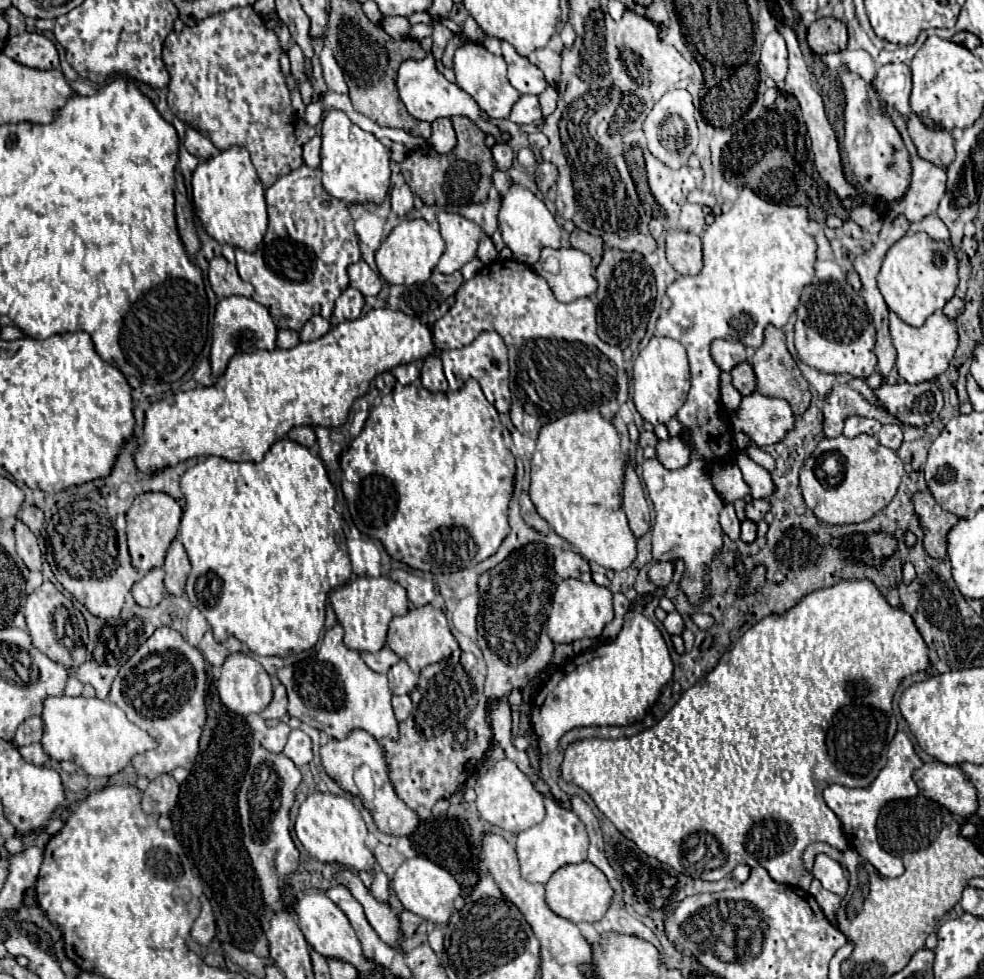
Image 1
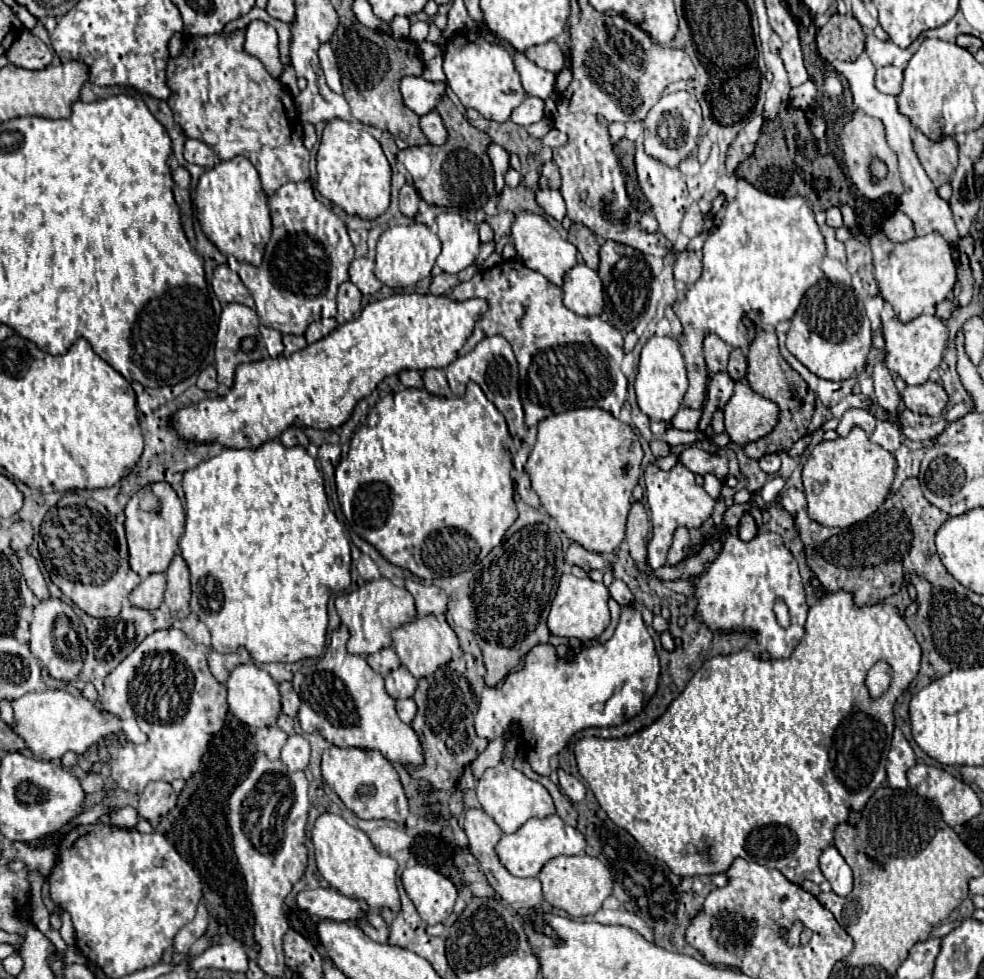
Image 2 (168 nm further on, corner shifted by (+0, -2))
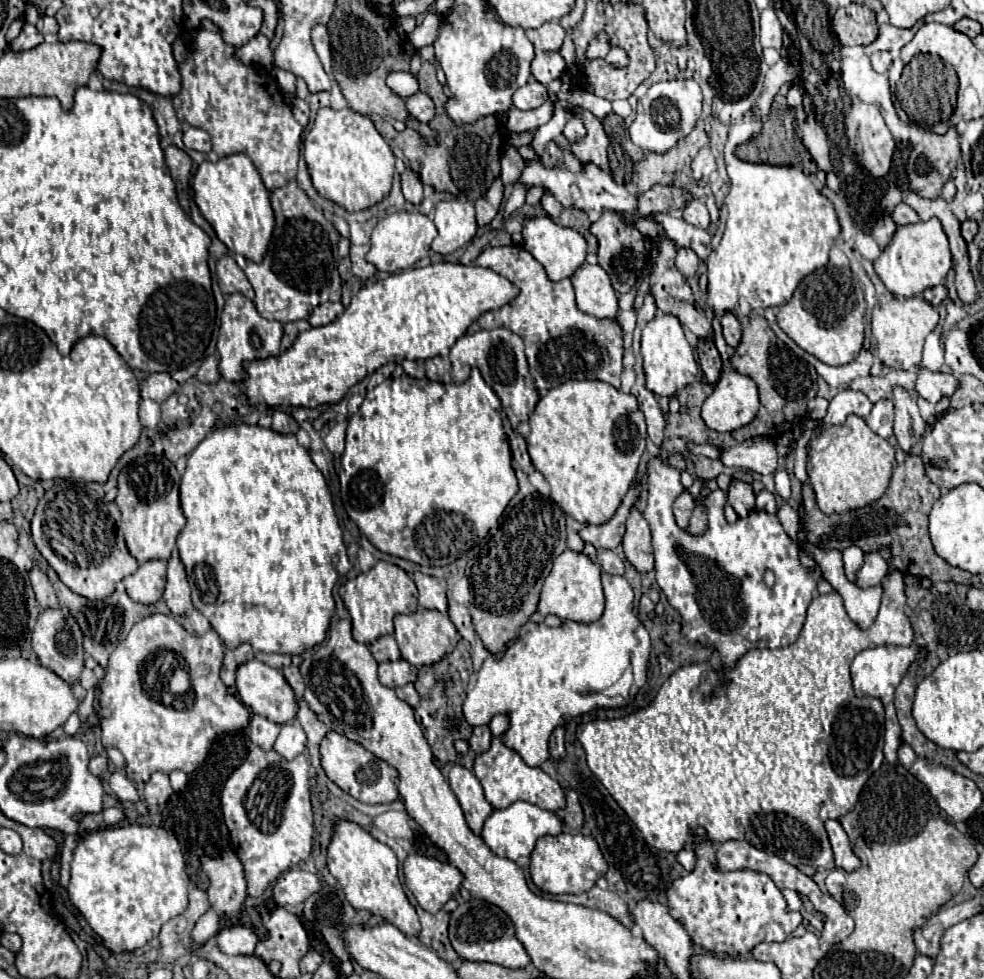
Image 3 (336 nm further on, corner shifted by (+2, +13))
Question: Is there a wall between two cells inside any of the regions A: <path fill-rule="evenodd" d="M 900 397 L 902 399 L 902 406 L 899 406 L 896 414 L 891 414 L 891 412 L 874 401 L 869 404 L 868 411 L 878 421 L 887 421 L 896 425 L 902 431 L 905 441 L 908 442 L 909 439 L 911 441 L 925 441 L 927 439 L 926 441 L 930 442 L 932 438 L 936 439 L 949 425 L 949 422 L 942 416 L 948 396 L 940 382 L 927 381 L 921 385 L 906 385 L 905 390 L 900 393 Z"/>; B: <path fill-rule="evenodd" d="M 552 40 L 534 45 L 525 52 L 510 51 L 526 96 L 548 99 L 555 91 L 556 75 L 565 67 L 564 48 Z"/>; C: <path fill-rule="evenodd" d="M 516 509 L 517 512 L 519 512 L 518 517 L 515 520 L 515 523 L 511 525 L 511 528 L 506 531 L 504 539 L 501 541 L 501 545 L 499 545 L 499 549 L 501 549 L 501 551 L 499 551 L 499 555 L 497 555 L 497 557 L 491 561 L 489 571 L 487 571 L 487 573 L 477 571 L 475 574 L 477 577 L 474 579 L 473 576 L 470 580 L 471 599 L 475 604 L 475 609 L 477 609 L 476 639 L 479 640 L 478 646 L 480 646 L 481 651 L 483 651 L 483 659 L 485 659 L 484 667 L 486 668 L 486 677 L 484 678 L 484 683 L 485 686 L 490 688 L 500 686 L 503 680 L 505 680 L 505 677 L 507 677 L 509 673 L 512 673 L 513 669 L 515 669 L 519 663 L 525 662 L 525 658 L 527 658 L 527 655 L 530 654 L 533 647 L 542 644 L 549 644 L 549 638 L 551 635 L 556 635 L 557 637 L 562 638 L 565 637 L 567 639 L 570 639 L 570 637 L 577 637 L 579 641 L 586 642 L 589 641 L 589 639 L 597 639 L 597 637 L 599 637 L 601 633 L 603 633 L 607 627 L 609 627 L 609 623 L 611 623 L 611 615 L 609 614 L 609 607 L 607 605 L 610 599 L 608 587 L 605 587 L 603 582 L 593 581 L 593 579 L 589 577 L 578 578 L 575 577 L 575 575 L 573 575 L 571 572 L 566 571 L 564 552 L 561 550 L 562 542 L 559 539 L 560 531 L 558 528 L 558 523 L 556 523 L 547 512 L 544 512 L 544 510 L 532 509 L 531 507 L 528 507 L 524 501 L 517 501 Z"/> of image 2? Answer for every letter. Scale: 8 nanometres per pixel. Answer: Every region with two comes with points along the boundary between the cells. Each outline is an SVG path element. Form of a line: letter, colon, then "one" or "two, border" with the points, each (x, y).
A: two, border (902, 406), (906, 406), (915, 413), (941, 416)
B: two, border (524, 52), (538, 66), (550, 71), (555, 76)
C: two, border (565, 570), (561, 574), (554, 596), (550, 600), (545, 620), (545, 626), (551, 634)

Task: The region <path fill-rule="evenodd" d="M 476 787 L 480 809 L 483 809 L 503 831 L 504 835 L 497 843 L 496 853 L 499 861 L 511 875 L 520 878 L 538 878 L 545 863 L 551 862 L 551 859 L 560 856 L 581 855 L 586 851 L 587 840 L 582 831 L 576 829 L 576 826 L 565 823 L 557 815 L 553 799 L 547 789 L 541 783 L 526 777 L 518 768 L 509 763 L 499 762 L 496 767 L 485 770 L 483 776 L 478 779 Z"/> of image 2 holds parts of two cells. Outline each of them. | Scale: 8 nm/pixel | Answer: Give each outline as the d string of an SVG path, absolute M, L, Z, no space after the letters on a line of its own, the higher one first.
M499 762L496 767L485 770L483 776L478 779L476 787L480 809L499 825L503 834L515 833L529 819L544 819L556 812L553 799L547 789L541 783L526 777L509 763Z
M555 812L554 815L549 815L544 819L529 819L515 833L502 835L497 843L496 853L499 861L511 875L520 878L538 878L545 863L551 862L551 859L560 856L581 855L584 854L587 847L587 840L582 831L576 829L576 826L565 823Z

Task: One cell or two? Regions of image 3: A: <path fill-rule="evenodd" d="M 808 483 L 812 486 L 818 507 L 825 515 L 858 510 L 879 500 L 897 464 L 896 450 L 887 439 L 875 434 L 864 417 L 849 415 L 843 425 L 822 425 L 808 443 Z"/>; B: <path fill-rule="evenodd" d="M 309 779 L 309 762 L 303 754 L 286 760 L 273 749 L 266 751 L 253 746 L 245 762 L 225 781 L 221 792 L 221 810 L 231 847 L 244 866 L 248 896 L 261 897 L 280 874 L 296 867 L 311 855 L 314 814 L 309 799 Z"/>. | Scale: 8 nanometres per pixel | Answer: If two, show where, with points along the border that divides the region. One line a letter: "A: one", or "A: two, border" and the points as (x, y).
A: one
B: one

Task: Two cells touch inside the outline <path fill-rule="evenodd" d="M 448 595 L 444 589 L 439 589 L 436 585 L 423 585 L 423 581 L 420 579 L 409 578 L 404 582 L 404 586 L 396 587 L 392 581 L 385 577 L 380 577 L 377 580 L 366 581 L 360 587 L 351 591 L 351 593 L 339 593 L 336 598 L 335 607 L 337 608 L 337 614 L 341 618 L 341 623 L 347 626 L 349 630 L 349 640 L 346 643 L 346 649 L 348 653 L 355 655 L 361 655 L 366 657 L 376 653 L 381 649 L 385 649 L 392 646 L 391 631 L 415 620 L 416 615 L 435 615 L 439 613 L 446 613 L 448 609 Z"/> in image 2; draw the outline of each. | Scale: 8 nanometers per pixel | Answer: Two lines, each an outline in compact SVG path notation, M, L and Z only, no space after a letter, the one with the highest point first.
M385 577L366 581L351 593L339 593L335 607L341 618L341 623L349 630L349 640L346 643L348 653L366 657L381 649L392 646L391 631L415 620L416 608L411 593L405 586L396 587Z
M409 578L404 582L405 589L414 599L416 615L435 615L446 613L448 595L436 585L423 585L420 579Z

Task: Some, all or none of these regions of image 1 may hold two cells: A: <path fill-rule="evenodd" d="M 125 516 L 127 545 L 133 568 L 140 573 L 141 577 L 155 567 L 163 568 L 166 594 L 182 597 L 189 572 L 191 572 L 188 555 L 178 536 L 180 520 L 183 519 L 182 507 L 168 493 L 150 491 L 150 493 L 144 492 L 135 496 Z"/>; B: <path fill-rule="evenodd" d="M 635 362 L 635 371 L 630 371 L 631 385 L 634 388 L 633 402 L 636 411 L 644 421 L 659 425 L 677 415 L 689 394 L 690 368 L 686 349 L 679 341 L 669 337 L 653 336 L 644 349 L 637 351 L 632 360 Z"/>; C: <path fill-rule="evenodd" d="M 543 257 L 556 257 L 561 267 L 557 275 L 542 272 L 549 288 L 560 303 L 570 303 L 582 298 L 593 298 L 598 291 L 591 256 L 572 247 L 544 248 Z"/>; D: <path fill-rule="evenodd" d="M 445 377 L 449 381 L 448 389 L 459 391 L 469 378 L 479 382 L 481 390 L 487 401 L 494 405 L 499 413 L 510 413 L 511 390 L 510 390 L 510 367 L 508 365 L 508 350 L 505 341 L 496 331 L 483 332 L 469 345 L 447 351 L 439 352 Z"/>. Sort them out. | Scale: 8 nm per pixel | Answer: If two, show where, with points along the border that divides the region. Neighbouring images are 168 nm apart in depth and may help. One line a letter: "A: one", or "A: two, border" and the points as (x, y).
A: two, border (177, 535), (166, 550), (162, 564), (163, 567)
B: one
C: one
D: one

